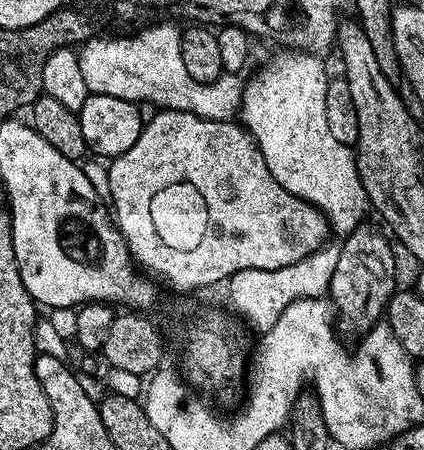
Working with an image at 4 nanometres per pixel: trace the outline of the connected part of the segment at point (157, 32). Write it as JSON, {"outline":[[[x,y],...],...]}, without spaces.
{"outline":[[[149,26],[147,30],[140,29],[135,33],[124,33],[119,37],[112,37],[116,39],[100,39],[101,37],[93,37],[88,40],[79,48],[78,54],[80,56],[80,68],[82,69],[82,77],[86,77],[86,85],[89,92],[94,95],[109,95],[110,97],[122,97],[126,101],[137,105],[145,105],[144,103],[153,103],[153,108],[163,109],[165,111],[185,111],[186,113],[194,113],[203,119],[222,119],[225,121],[232,121],[237,118],[236,111],[240,107],[239,118],[242,120],[243,126],[256,140],[258,149],[262,153],[262,157],[266,161],[266,169],[270,169],[270,173],[276,181],[287,192],[294,193],[295,196],[308,203],[314,204],[319,211],[327,217],[333,232],[341,231],[347,233],[354,230],[356,227],[361,226],[364,215],[364,210],[369,210],[370,204],[368,202],[368,194],[362,185],[361,178],[358,177],[358,169],[356,168],[356,156],[353,148],[346,144],[340,144],[334,139],[333,134],[330,133],[329,126],[326,125],[326,89],[328,88],[328,80],[330,78],[329,72],[324,72],[324,59],[318,55],[310,55],[307,51],[300,51],[297,49],[284,49],[281,50],[281,55],[276,55],[248,84],[244,87],[244,100],[242,100],[242,83],[241,76],[235,72],[225,72],[215,79],[213,82],[200,83],[194,77],[190,77],[190,73],[186,73],[186,65],[182,62],[182,49],[179,47],[181,28],[177,27],[152,27]]]}

